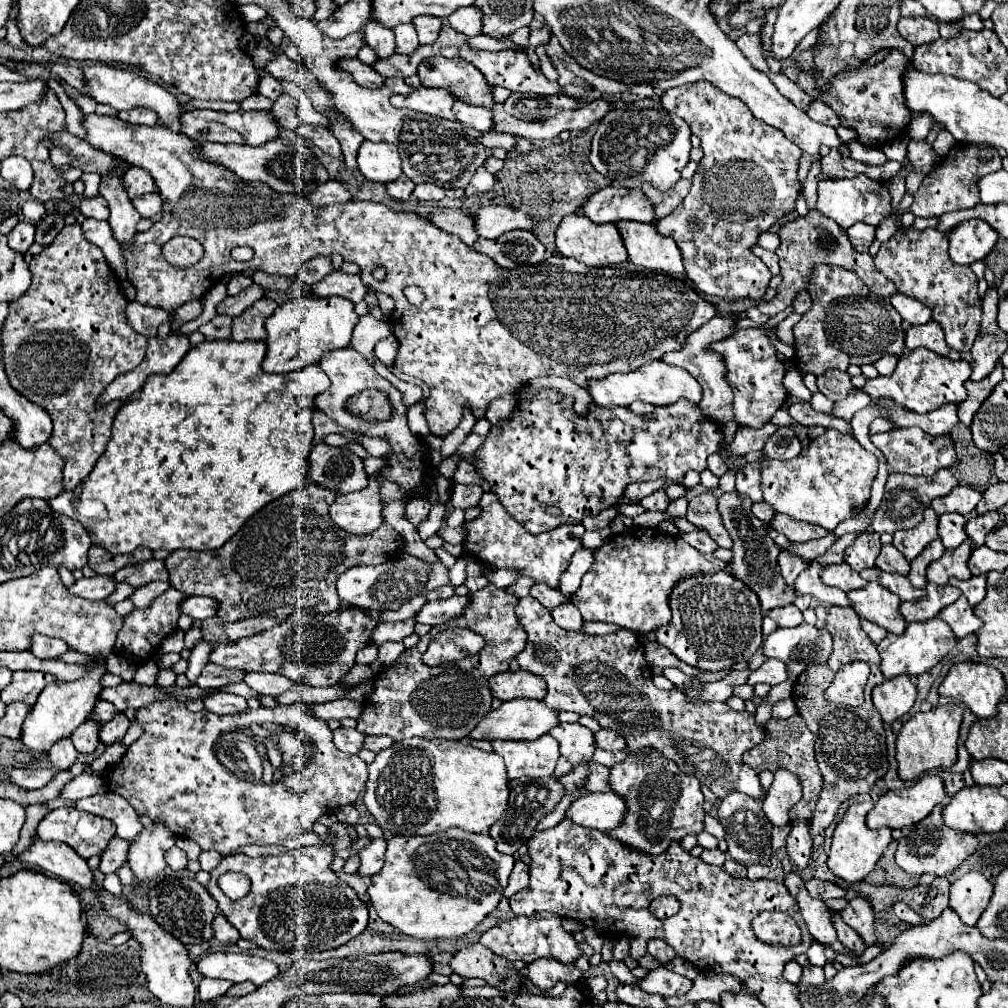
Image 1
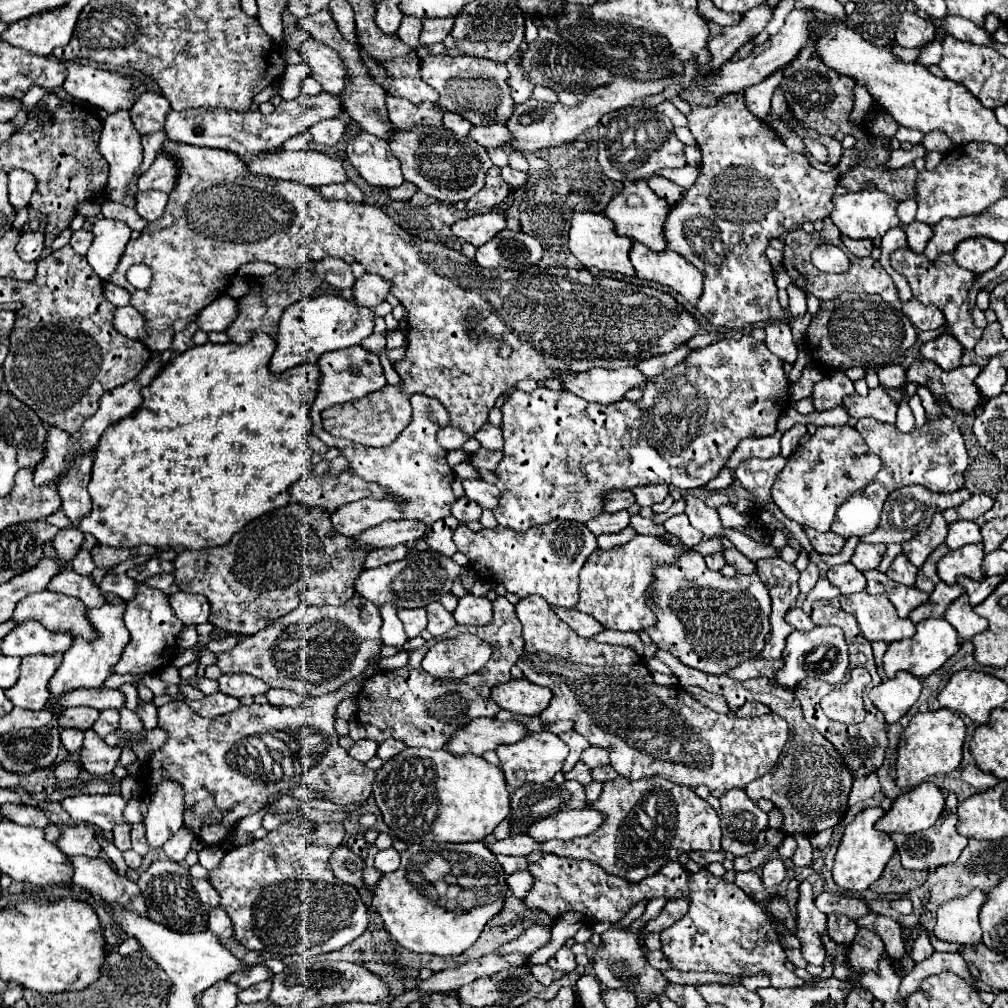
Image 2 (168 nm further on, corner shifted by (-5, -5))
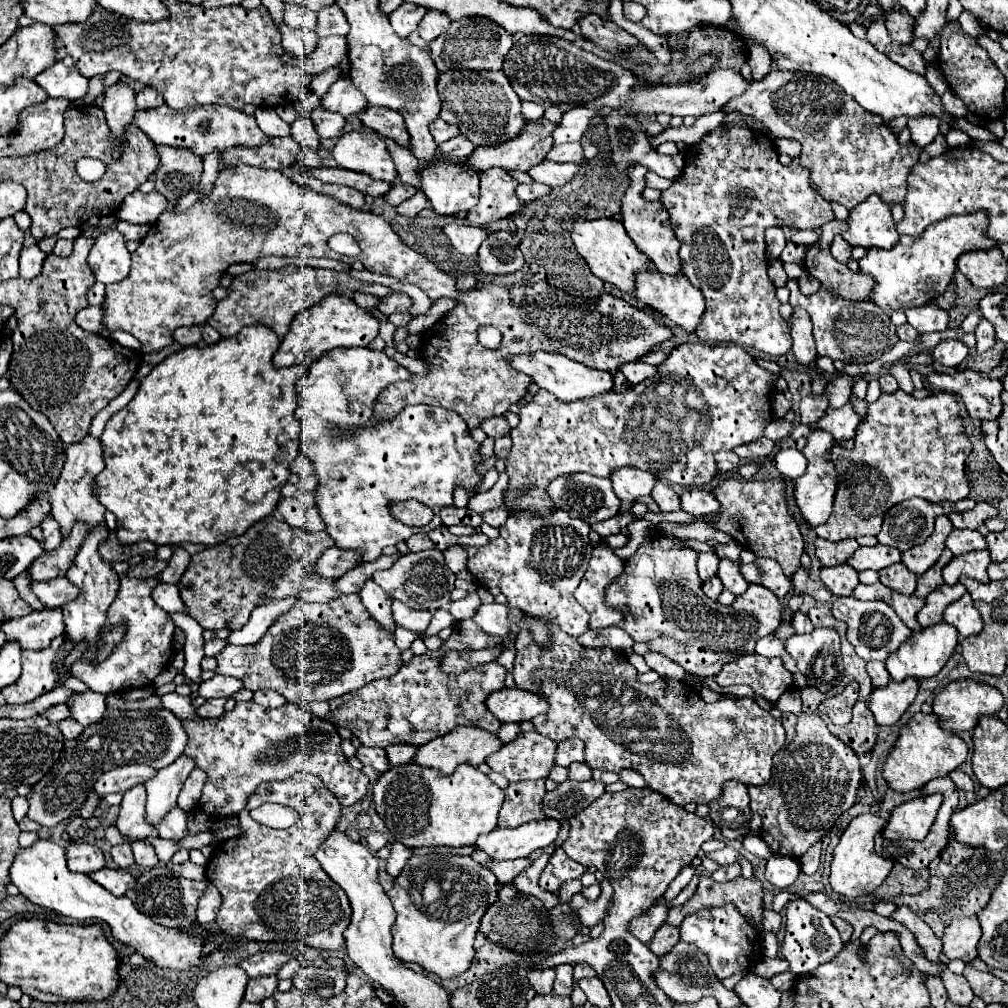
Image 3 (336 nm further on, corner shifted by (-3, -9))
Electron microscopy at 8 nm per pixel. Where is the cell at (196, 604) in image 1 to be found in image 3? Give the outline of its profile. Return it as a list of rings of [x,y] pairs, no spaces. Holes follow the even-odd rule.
[[[158,582],[154,592],[152,592],[152,600],[164,610],[164,612],[186,612],[186,606],[182,604],[180,592],[176,584],[162,584]]]

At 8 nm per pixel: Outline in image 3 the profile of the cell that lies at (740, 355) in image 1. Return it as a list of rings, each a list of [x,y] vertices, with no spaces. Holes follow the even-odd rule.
[[[686,342],[686,344],[680,344],[676,346],[668,360],[664,364],[660,364],[660,374],[672,374],[672,380],[666,376],[656,376],[656,378],[650,378],[650,380],[644,380],[640,382],[638,386],[630,386],[628,390],[624,392],[606,392],[606,396],[594,396],[590,400],[574,400],[574,402],[564,402],[560,398],[556,398],[554,394],[546,392],[546,390],[538,390],[532,398],[530,404],[526,404],[522,410],[520,410],[520,424],[518,428],[512,428],[510,430],[510,436],[512,436],[512,450],[506,458],[506,474],[510,476],[510,486],[508,486],[508,492],[506,492],[506,502],[512,502],[512,512],[516,510],[530,510],[530,512],[536,512],[536,514],[548,514],[554,504],[550,500],[550,496],[546,494],[546,486],[550,480],[558,478],[558,476],[568,476],[568,474],[574,474],[574,472],[588,472],[588,474],[594,474],[594,476],[602,476],[602,478],[608,478],[612,470],[616,468],[622,468],[622,466],[632,466],[632,468],[640,468],[640,470],[646,470],[650,474],[658,474],[660,470],[660,480],[666,480],[670,484],[680,484],[680,486],[706,486],[714,474],[716,474],[716,460],[714,460],[714,454],[718,450],[734,450],[738,444],[748,444],[748,442],[754,442],[758,438],[762,438],[764,434],[764,428],[768,422],[774,420],[774,414],[772,414],[772,382],[776,380],[776,376],[768,374],[764,368],[758,366],[758,362],[746,352],[742,350],[740,346],[736,344],[720,344],[720,346],[706,346],[702,342]],[[520,486],[528,486],[528,492],[522,494],[522,496],[516,496],[514,490],[520,488]]]

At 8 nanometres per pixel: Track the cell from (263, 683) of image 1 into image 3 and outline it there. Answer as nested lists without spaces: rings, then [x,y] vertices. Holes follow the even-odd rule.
[[[216,674],[214,678],[210,678],[206,682],[200,682],[198,694],[202,698],[218,698],[218,696],[226,696],[228,698],[228,696],[232,696],[238,690],[242,690],[242,682],[238,678]]]

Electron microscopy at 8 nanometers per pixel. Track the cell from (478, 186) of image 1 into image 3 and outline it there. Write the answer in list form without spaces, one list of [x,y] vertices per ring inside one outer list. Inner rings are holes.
[[[490,168],[480,174],[480,202],[468,212],[470,224],[490,224],[508,218],[520,210],[516,196],[518,182],[502,168]]]

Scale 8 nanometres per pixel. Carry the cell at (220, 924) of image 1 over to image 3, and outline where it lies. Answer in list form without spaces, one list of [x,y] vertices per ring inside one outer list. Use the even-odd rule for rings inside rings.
[[[206,882],[206,892],[202,894],[202,898],[198,900],[198,910],[196,910],[196,916],[198,916],[198,922],[208,926],[216,920],[216,914],[218,914],[218,908],[222,904],[222,896],[220,892],[214,888],[214,884],[208,884]]]

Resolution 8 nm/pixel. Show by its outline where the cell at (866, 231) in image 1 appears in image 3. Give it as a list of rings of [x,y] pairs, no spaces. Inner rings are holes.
[[[836,236],[834,242],[830,244],[830,252],[832,252],[832,256],[834,256],[838,262],[848,262],[850,252],[852,252],[852,246],[850,246],[842,236]]]

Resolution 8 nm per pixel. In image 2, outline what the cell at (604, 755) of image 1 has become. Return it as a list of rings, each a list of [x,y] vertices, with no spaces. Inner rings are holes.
[[[600,766],[600,768],[594,768],[592,770],[592,776],[598,782],[608,782],[608,780],[614,780],[616,778],[616,770],[612,766]]]

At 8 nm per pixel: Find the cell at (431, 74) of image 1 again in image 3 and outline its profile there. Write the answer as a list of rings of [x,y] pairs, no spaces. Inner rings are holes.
[[[502,70],[444,72],[438,78],[438,92],[442,98],[440,118],[448,124],[456,124],[460,128],[460,134],[466,136],[474,146],[498,146],[502,142],[516,138],[526,126],[526,118],[520,112],[520,98],[512,90]]]

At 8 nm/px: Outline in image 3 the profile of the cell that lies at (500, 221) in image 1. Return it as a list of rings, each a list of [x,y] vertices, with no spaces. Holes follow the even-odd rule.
[[[446,224],[444,234],[450,238],[450,244],[466,256],[476,256],[480,244],[488,236],[484,228],[466,226],[466,224]]]

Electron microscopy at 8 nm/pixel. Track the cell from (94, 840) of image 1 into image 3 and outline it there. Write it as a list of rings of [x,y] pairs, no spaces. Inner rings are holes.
[[[82,842],[82,844],[68,846],[68,868],[72,872],[92,874],[92,872],[98,872],[100,868],[104,868],[104,864],[106,864],[104,854],[94,844]]]

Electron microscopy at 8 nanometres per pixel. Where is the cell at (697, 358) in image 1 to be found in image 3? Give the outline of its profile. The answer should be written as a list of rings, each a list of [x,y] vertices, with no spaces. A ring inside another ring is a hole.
[[[638,360],[638,362],[630,362],[630,364],[622,364],[620,372],[626,376],[626,380],[630,384],[640,384],[642,380],[656,374],[656,366],[650,366],[650,364],[644,364]]]

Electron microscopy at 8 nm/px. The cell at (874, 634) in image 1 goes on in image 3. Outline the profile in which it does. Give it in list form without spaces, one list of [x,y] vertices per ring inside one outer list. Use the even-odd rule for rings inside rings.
[[[868,662],[868,674],[872,678],[872,686],[874,688],[880,688],[880,686],[886,686],[886,682],[890,682],[890,674],[888,670],[884,668],[884,662]]]

